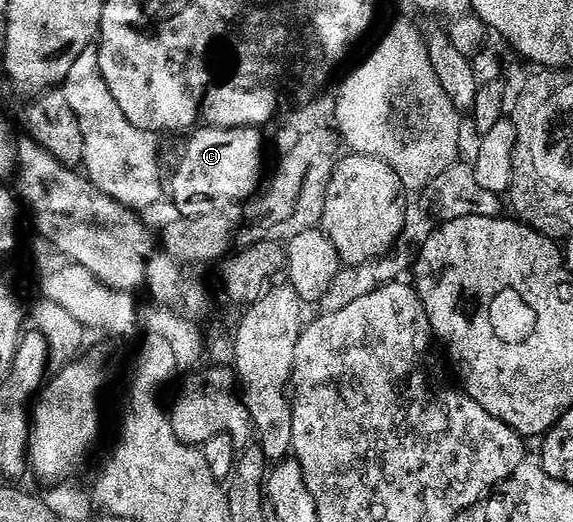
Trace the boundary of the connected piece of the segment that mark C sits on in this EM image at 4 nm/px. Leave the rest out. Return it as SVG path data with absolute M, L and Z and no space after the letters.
M203 123L189 133L186 149L170 176L168 199L183 216L199 216L220 204L237 204L254 195L262 172L262 136L257 127L225 128Z

